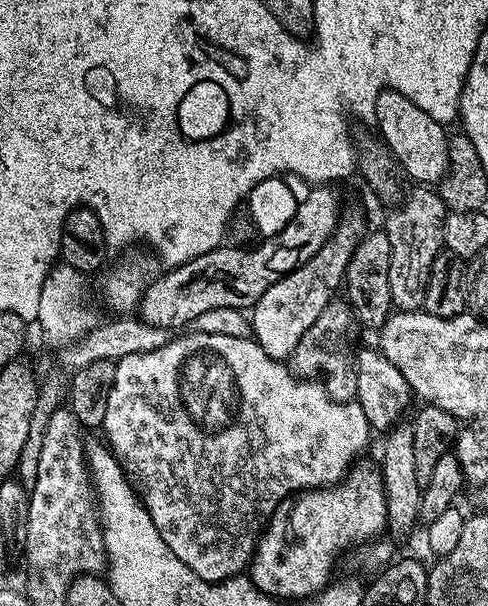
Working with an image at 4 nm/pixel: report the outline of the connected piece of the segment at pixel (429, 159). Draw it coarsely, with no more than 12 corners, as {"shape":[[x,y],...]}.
{"shape":[[382,90],[377,133],[401,173],[437,184],[448,130],[408,96]]}

